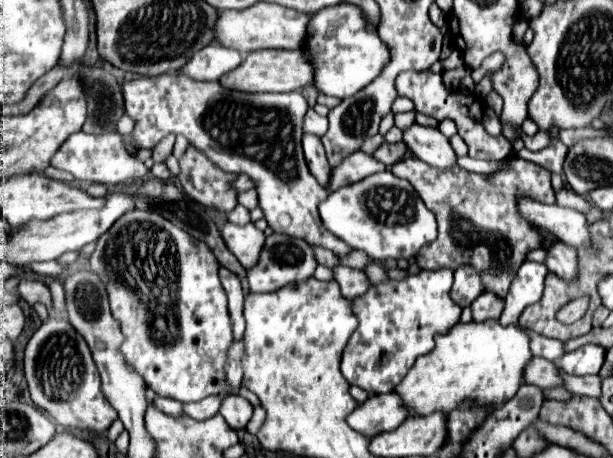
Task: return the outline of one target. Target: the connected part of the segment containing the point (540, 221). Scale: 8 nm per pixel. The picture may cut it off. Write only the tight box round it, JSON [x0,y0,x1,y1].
[516,196,588,248]

